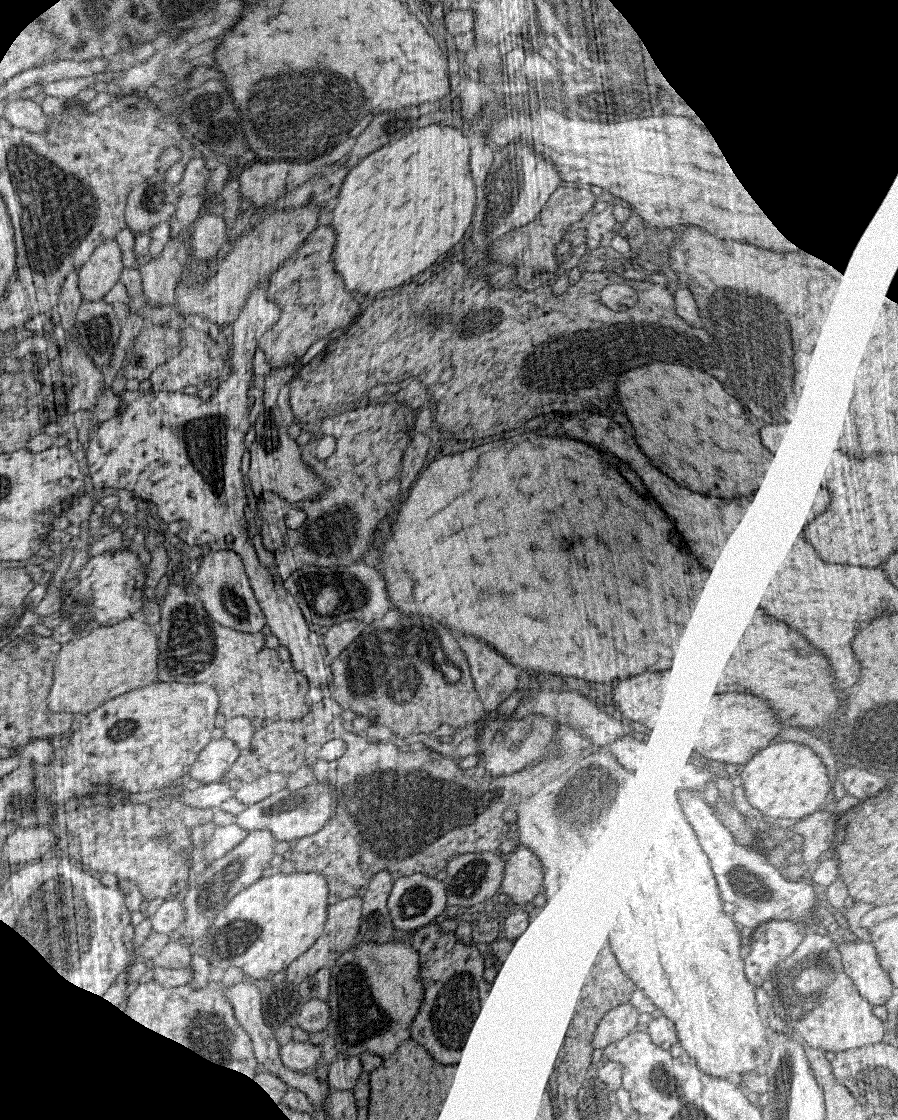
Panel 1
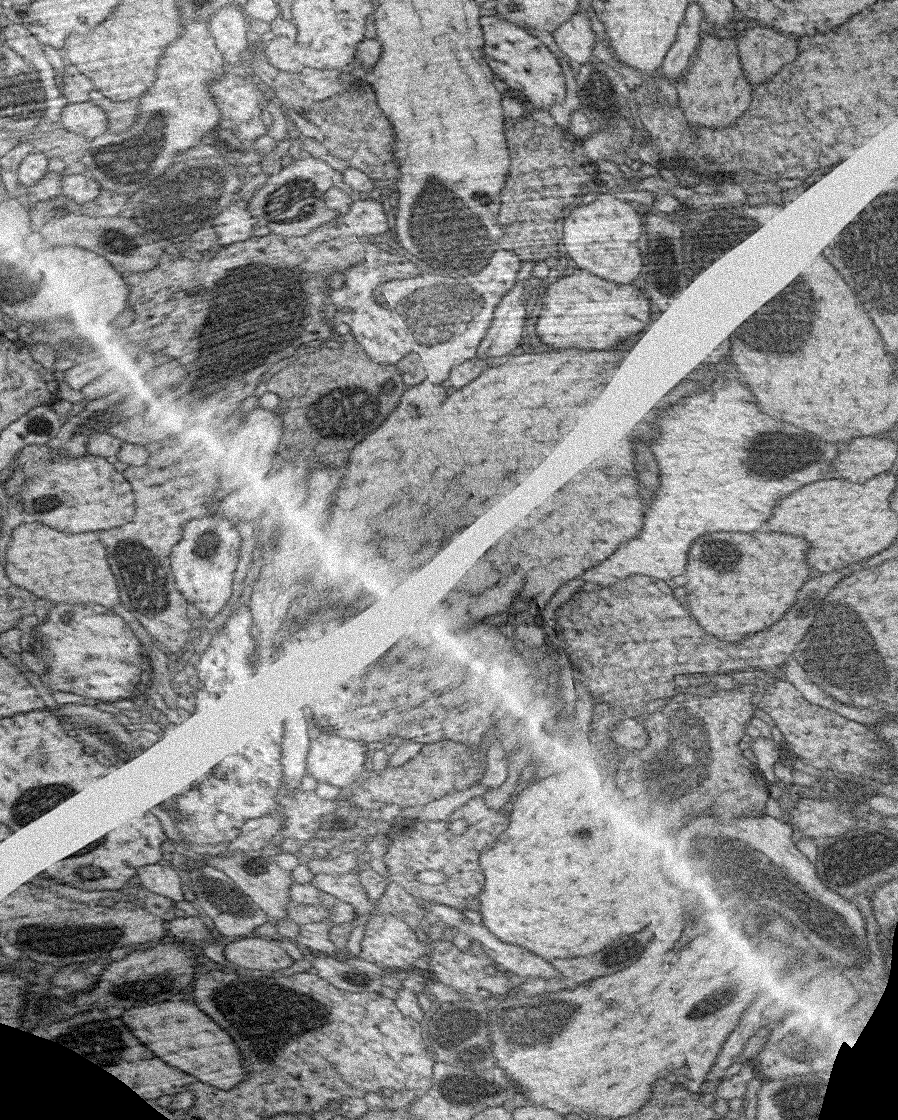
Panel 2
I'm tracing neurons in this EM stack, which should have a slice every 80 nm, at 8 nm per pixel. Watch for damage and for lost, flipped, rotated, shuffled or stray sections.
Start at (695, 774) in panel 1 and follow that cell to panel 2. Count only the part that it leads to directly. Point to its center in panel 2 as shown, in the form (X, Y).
(505, 331)

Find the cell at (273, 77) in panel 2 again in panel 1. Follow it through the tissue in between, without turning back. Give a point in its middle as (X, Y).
(603, 984)

